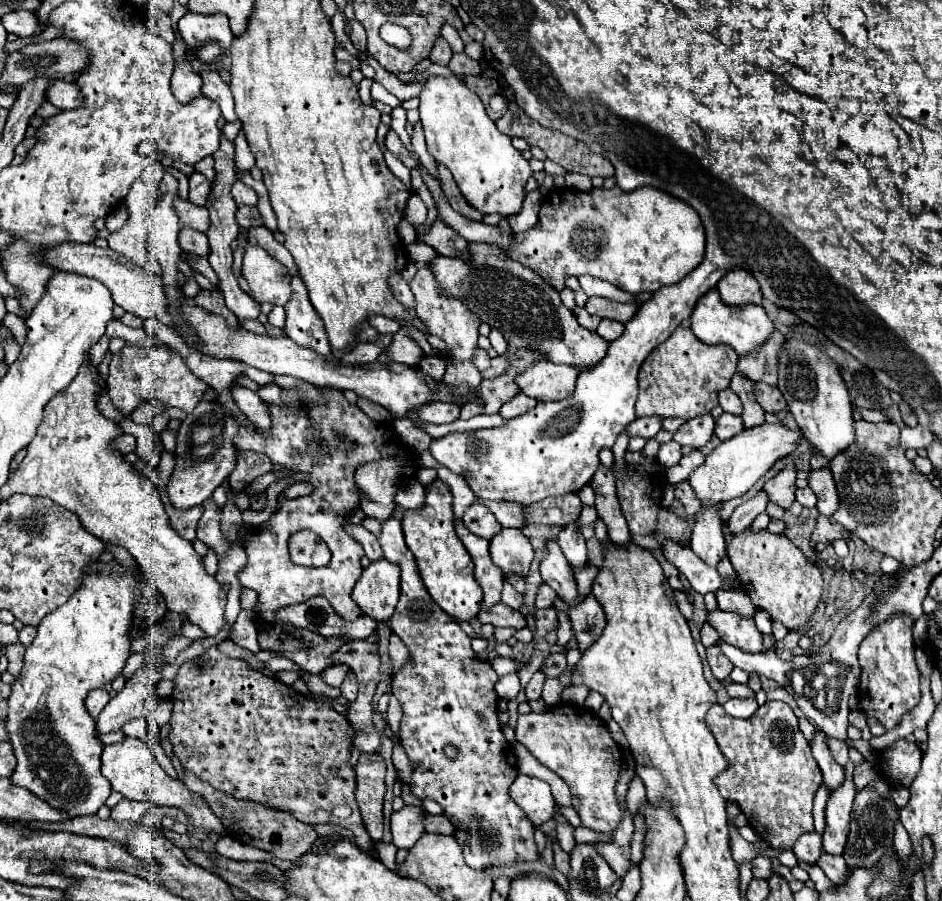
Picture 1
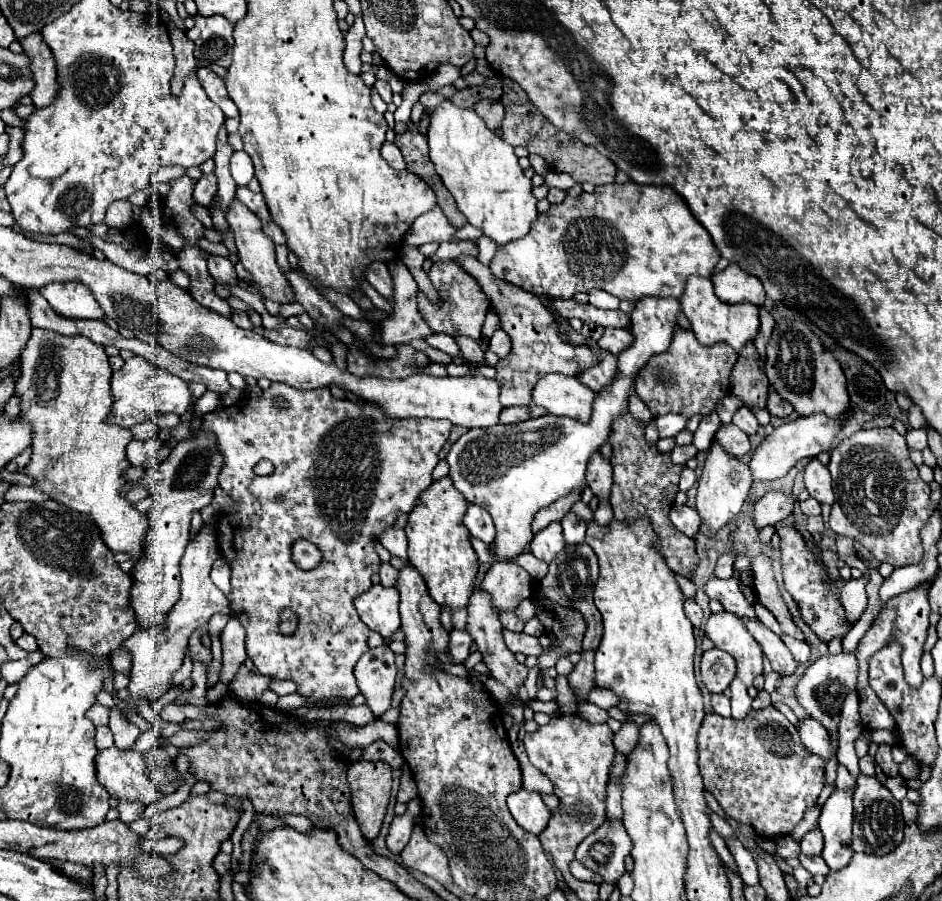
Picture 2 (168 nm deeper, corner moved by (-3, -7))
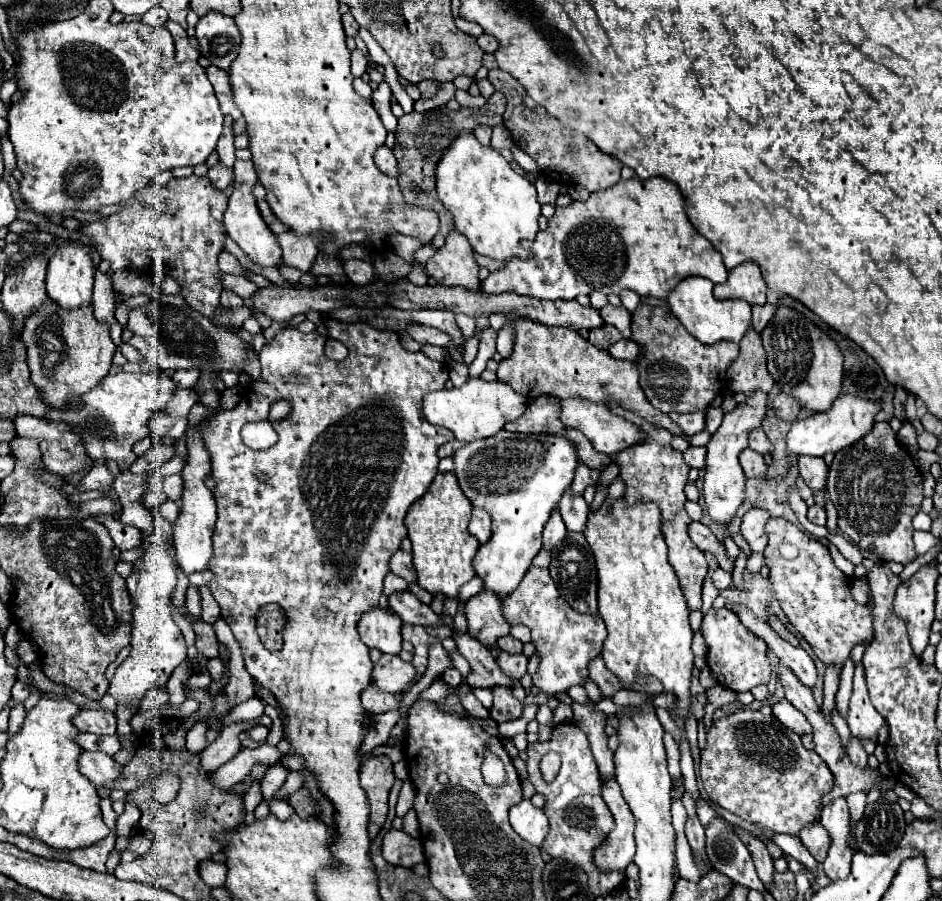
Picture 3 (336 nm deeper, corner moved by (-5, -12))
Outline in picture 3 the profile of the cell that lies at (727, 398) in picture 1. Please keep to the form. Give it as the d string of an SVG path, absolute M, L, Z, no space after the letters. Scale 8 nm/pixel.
M756 428L756 430L752 430L752 432L748 434L748 446L750 446L752 450L760 452L760 454L772 452L772 444L770 444L770 440L768 440L768 436L764 434L762 428Z

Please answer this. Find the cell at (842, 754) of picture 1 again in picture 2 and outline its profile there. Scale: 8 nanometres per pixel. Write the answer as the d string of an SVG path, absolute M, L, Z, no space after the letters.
M838 765L838 779L836 779L836 787L838 789L848 789L848 791L854 791L856 787L856 781L854 781L854 777L848 773L848 769L846 767L842 767L842 765Z

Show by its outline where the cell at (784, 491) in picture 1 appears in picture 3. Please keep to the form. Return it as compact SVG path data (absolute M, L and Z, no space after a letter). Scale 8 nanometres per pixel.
M752 508L744 514L742 518L742 526L740 526L740 532L742 536L748 540L752 552L762 552L768 544L768 536L766 536L766 522L770 520L770 512L764 510L764 508Z

